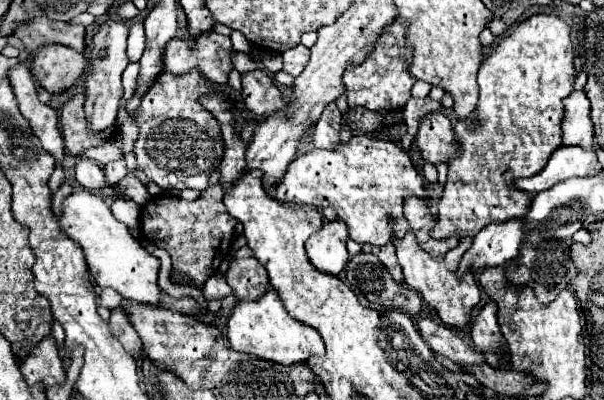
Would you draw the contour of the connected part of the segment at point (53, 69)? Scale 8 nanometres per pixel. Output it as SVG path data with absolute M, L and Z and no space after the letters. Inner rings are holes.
M45 45L37 51L31 63L33 79L51 95L61 95L77 87L77 81L87 69L87 59L63 45Z

